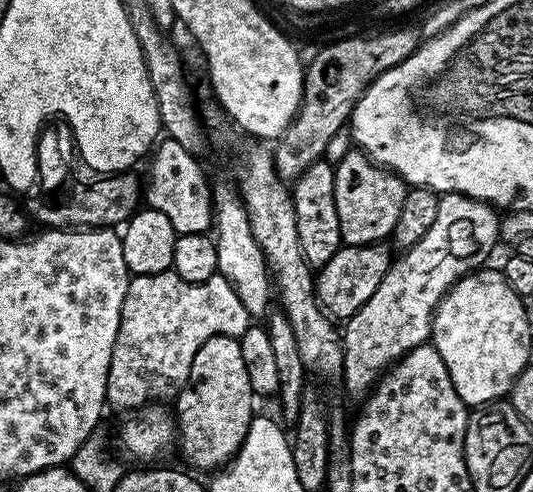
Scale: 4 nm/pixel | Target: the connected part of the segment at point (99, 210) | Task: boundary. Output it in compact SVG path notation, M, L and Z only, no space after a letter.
M49 128L43 129L38 136L38 180L30 210L28 206L29 217L46 228L118 228L129 222L144 198L139 175L137 178L134 172L123 172L91 179L85 182L70 175L61 136Z

